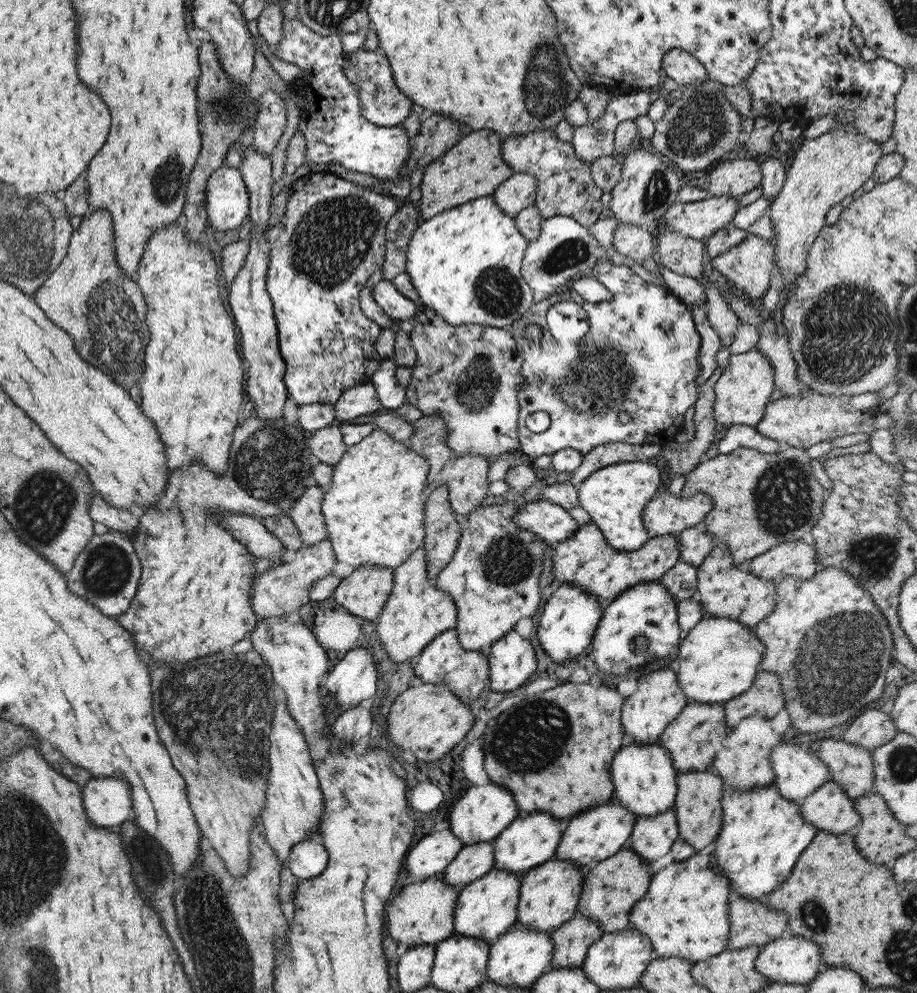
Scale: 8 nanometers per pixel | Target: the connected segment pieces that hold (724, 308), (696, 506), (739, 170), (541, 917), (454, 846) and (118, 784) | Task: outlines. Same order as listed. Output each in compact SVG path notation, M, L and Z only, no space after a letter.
M705 276L695 278L699 284L704 286L705 311L710 327L717 333L720 346L729 346L733 340L738 318L730 309L726 299L717 293L717 286Z
M661 490L644 507L641 518L648 538L677 535L686 528L701 524L711 508L711 498L707 494L699 492L685 499Z
M742 155L718 161L713 165L705 190L708 195L739 197L760 185L762 174L759 165L753 159L745 159Z
M551 858L521 875L515 926L533 932L549 932L576 915L582 882L588 867Z
M449 828L427 834L409 850L405 858L407 873L411 878L424 879L440 874L463 845Z
M119 777L90 778L82 787L82 803L88 824L116 829L131 817L132 804L126 780Z

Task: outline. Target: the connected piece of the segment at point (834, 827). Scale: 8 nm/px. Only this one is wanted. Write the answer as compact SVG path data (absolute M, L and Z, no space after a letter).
M827 780L811 794L803 798L798 805L801 818L812 824L817 831L823 831L832 835L849 833L854 831L860 824L859 813L854 809L854 801L836 785L835 781Z

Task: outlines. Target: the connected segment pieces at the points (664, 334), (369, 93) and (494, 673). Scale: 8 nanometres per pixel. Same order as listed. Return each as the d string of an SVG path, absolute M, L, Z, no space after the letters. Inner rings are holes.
M605 257L589 272L589 276L600 282L609 292L607 300L590 303L575 300L586 312L588 331L575 342L556 341L547 330L546 312L551 306L551 298L533 303L527 312L514 320L508 327L517 347L524 354L520 373L523 382L519 386L517 433L520 454L532 461L539 456L551 457L557 450L571 448L585 456L601 444L671 444L673 436L682 428L683 416L697 396L696 378L700 368L697 360L700 336L694 327L692 314L671 291L659 285L643 281L624 265L613 264ZM527 324L536 324L541 331L537 344L527 344L520 335L520 330ZM533 412L546 412L549 416L549 428L542 433L529 432L523 420ZM618 412L628 412L631 420L620 423Z
M359 47L353 52L344 53L342 71L347 81L356 89L360 115L371 124L392 127L399 125L410 114L412 102L395 86L391 67L381 50L376 48L374 51L369 51Z
M514 630L496 640L487 654L489 676L487 688L510 693L530 678L535 670L535 652L529 640Z

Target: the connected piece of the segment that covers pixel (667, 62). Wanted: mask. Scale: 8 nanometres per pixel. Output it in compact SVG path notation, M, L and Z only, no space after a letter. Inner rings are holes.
M670 48L661 59L666 78L671 78L677 85L700 83L707 79L706 70L694 56L678 48Z

